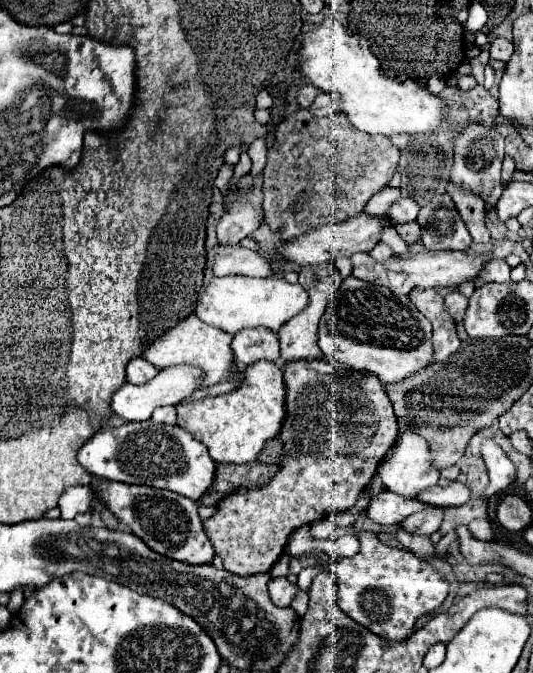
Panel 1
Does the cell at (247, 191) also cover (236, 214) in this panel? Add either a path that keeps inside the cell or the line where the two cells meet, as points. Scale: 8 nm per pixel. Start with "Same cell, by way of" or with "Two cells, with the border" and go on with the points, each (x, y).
Same cell, by way of (243, 205)

